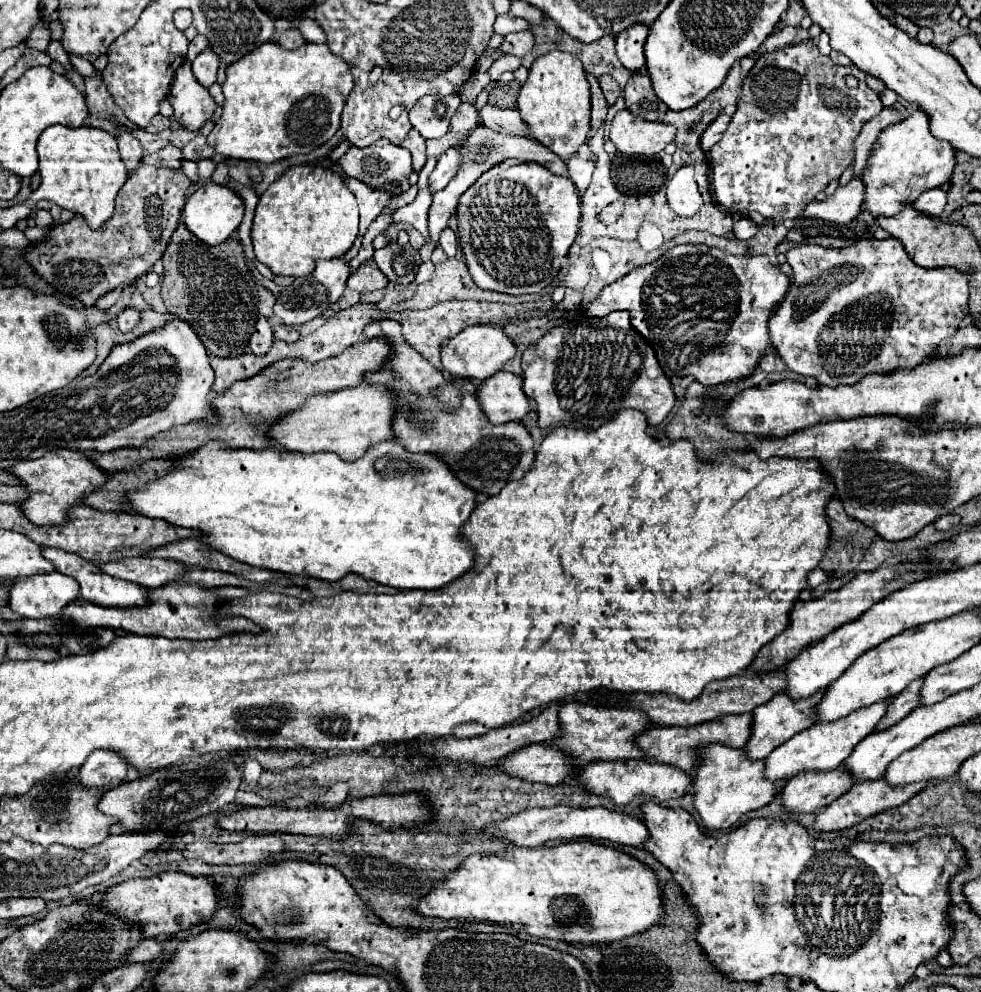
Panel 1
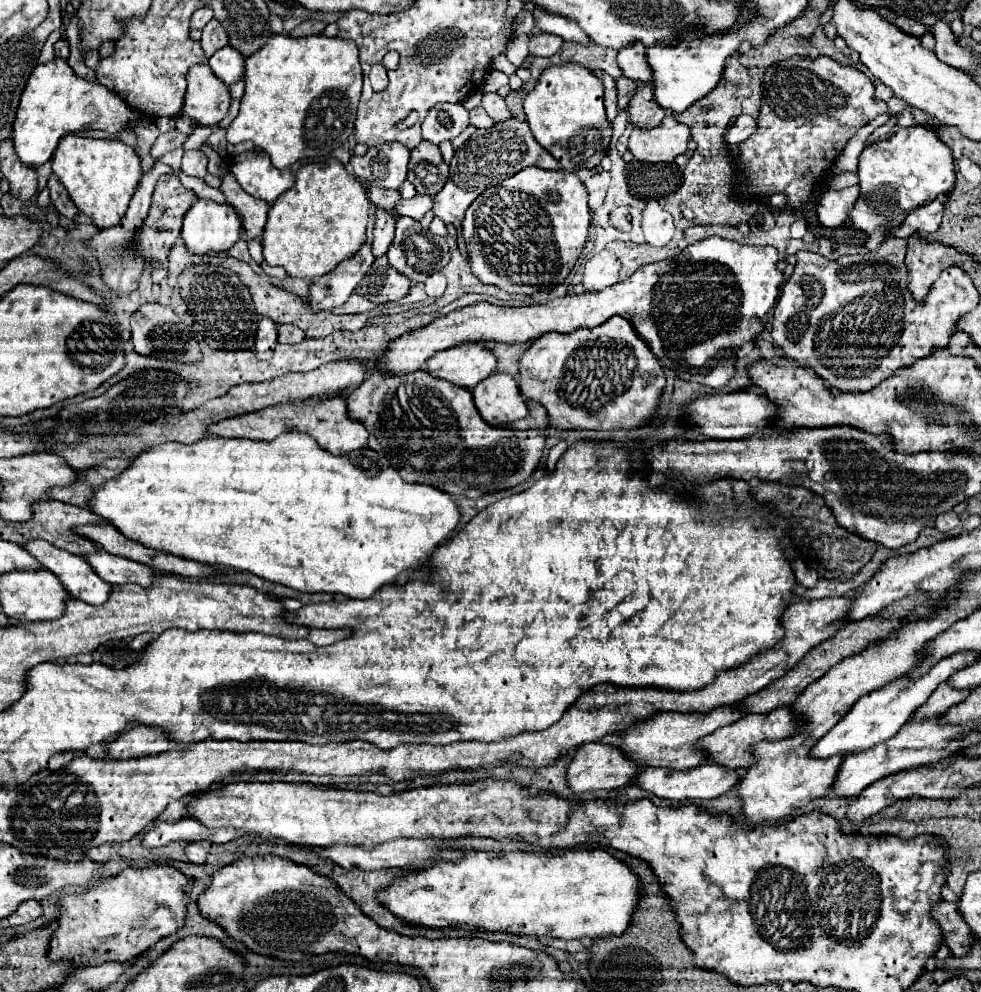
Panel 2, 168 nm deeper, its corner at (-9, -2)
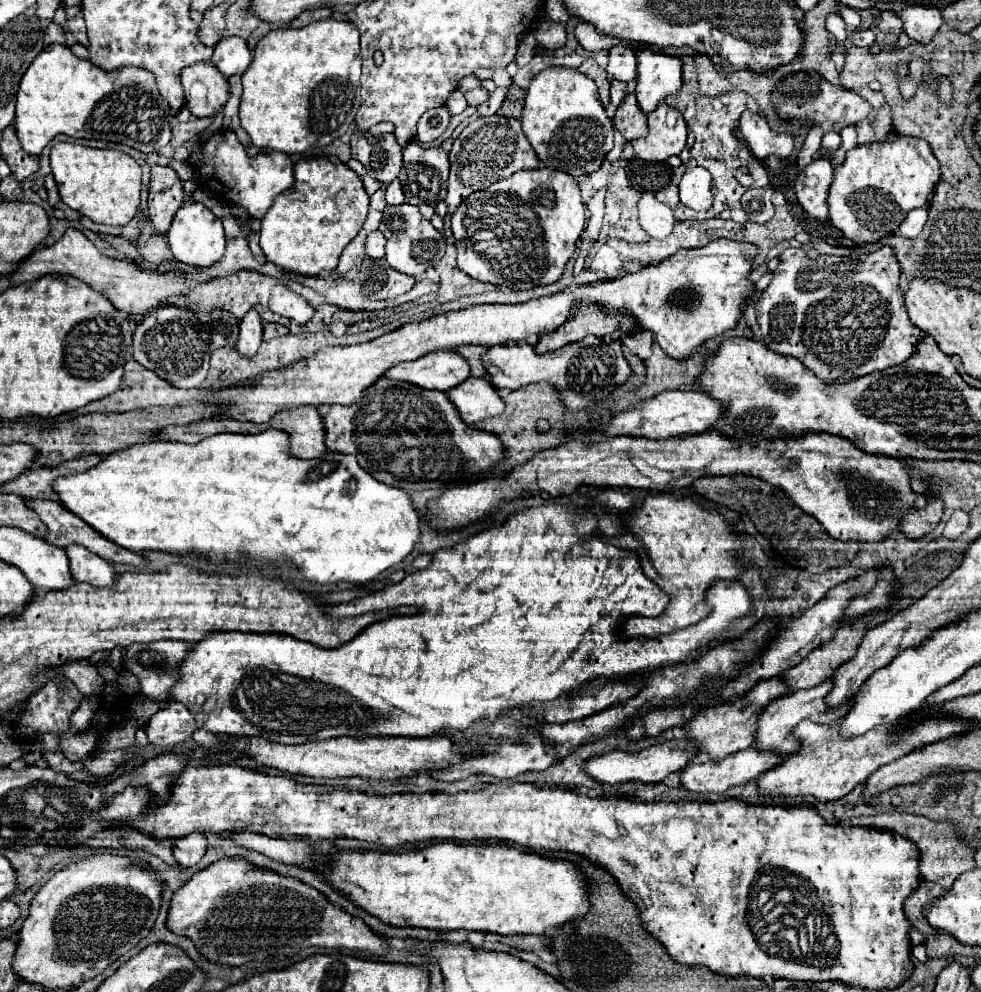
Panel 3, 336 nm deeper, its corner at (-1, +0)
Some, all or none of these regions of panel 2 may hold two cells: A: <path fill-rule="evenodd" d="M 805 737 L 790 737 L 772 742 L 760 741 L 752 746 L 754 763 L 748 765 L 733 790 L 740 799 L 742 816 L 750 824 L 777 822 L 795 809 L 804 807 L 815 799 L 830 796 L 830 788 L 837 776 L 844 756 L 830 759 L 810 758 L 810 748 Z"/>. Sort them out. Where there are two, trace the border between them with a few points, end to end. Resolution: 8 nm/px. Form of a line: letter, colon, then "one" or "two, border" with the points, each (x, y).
A: one

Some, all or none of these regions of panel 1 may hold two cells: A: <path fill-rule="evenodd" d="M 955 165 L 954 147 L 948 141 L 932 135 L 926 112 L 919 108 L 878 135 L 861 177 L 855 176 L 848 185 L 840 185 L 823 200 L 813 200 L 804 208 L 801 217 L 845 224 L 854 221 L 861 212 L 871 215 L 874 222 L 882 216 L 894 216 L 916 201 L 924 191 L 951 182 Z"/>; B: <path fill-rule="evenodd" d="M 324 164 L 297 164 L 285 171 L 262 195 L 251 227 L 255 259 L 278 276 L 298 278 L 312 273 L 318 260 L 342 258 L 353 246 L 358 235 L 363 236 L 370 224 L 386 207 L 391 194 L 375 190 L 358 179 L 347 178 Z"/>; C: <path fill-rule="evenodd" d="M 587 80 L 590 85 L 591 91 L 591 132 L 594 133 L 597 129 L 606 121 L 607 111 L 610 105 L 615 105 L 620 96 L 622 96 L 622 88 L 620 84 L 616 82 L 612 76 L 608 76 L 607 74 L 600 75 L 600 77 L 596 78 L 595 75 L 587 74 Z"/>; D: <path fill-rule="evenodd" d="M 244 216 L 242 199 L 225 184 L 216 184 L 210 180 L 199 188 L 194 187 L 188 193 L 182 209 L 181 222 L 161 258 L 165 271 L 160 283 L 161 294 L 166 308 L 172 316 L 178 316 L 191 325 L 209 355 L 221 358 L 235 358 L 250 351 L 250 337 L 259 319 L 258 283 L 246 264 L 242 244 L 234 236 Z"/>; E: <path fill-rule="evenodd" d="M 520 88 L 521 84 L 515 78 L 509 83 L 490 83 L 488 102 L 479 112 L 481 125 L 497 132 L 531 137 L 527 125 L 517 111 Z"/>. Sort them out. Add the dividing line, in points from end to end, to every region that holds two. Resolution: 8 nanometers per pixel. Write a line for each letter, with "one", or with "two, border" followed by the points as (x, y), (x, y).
A: two, border (859, 177), (864, 185), (861, 211)
B: two, border (346, 177), (344, 179), (345, 185), (354, 195), (358, 206), (359, 234)
C: two, border (598, 78), (597, 81), (602, 94), (609, 105)
D: two, border (181, 221), (200, 240), (210, 245), (219, 244), (228, 237), (234, 236)
E: two, border (487, 103), (502, 108), (516, 108)

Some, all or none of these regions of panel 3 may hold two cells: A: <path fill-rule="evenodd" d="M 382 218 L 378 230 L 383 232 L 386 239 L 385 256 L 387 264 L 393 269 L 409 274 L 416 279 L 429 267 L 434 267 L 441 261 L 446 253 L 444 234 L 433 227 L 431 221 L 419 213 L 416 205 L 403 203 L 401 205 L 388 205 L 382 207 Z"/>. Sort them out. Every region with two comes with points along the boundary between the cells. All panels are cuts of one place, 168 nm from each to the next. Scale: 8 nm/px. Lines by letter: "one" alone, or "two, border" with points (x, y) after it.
A: one

